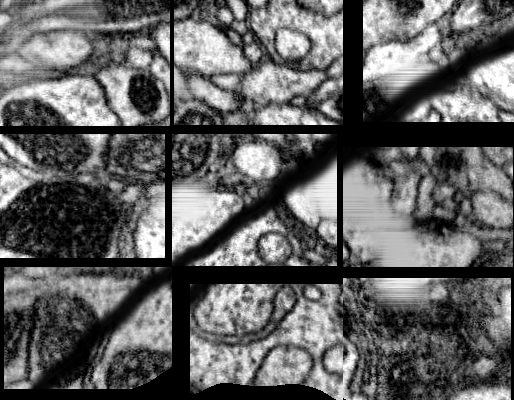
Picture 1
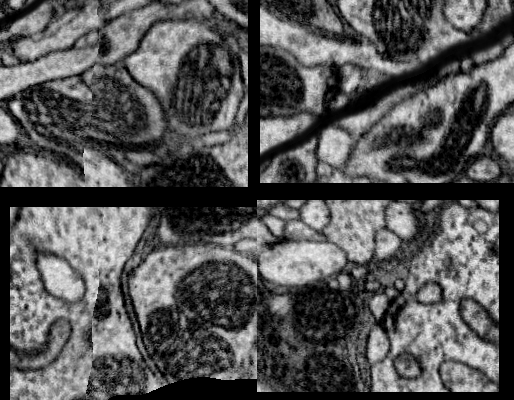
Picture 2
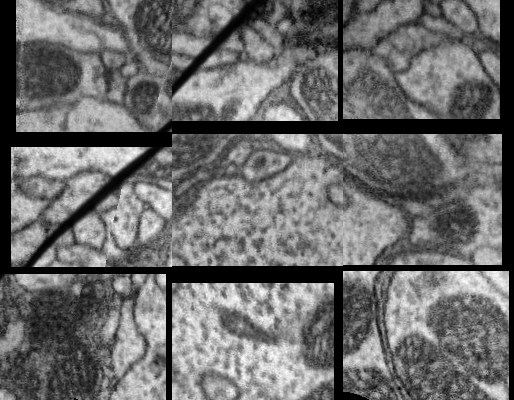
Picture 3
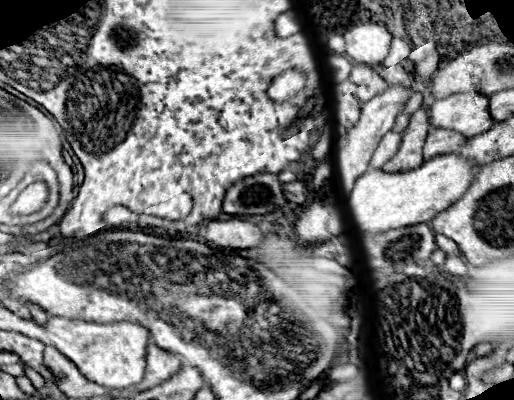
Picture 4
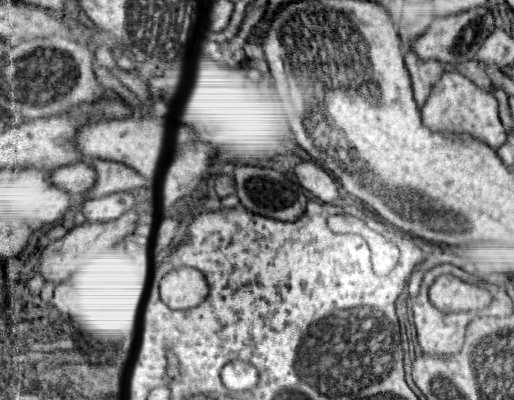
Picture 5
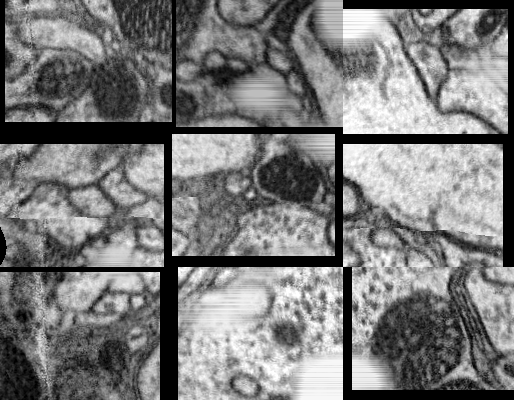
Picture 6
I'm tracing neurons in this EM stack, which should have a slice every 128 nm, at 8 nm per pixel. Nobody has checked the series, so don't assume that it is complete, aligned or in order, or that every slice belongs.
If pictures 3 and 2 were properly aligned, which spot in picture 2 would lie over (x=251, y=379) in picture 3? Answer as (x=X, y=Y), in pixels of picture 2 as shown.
(x=494, y=373)

